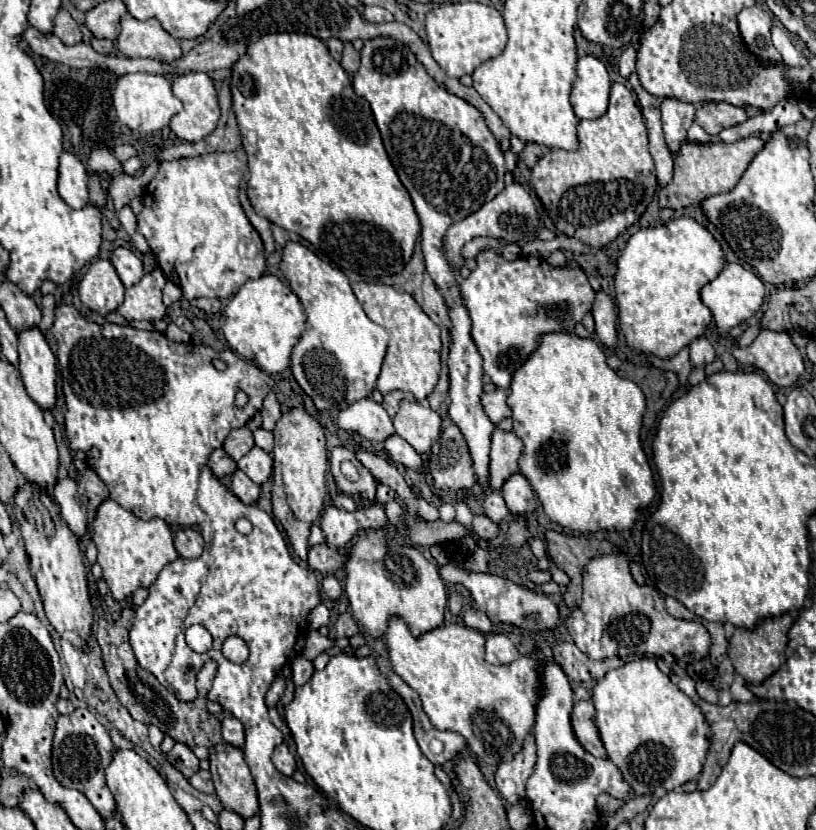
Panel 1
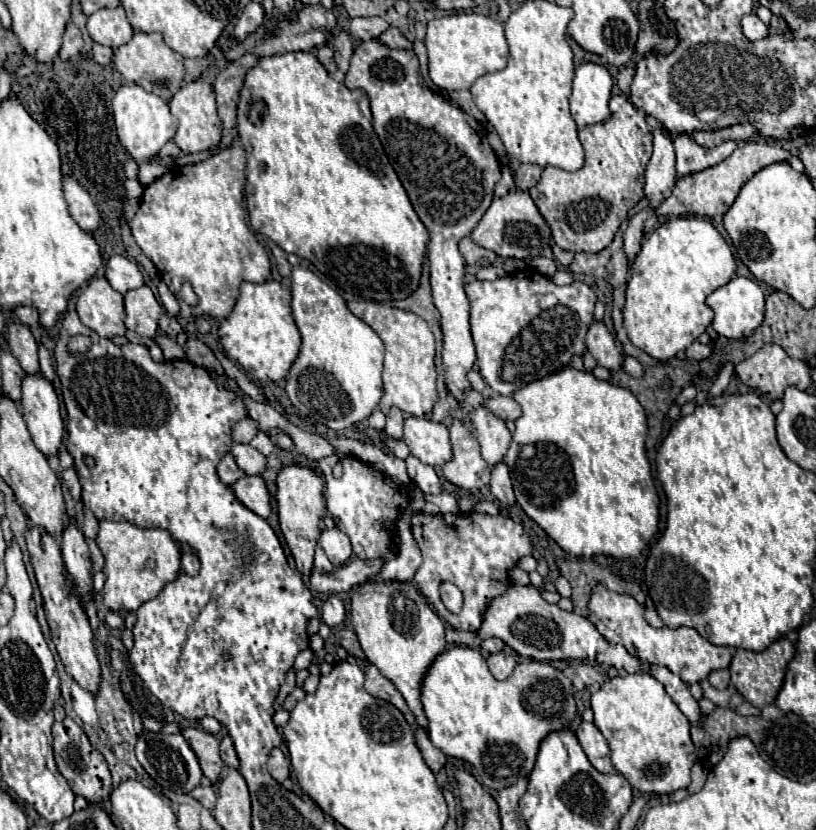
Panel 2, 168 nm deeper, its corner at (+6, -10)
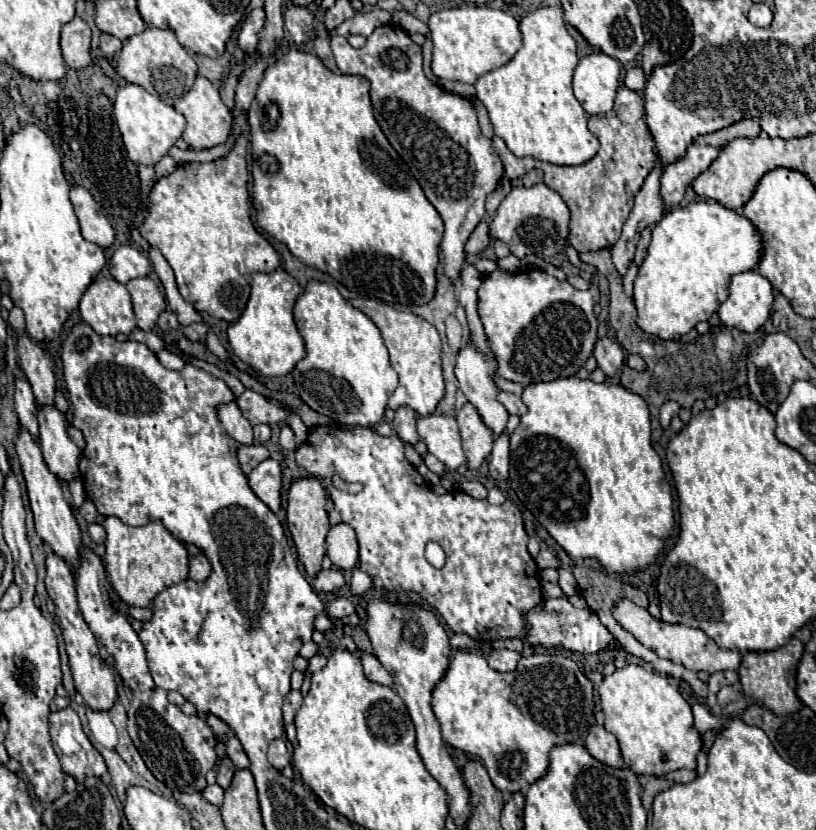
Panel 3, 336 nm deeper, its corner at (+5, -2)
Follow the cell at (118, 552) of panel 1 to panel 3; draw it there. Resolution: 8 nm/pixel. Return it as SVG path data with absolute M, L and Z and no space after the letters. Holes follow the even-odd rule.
M106 518L106 556L104 566L118 596L128 606L150 608L154 598L168 586L188 578L188 552L162 522L148 522L146 526L128 526L120 518Z

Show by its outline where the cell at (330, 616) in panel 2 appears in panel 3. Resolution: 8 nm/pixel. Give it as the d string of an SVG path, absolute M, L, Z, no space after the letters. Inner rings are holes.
M336 598L328 606L328 616L330 618L344 618L344 616L350 616L350 614L354 614L354 604L346 598Z

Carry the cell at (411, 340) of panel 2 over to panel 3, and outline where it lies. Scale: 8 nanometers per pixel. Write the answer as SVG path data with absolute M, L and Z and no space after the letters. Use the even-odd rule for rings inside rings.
M354 298L354 300L350 300L350 304L358 310L362 310L378 326L378 330L382 332L384 344L390 352L392 368L400 376L400 384L398 384L396 392L390 396L388 406L394 410L398 406L410 406L418 412L418 416L432 414L436 410L438 402L444 398L444 378L442 378L442 366L440 366L442 342L440 342L436 328L430 322L426 322L424 318L420 318L416 314L400 312L380 300Z

